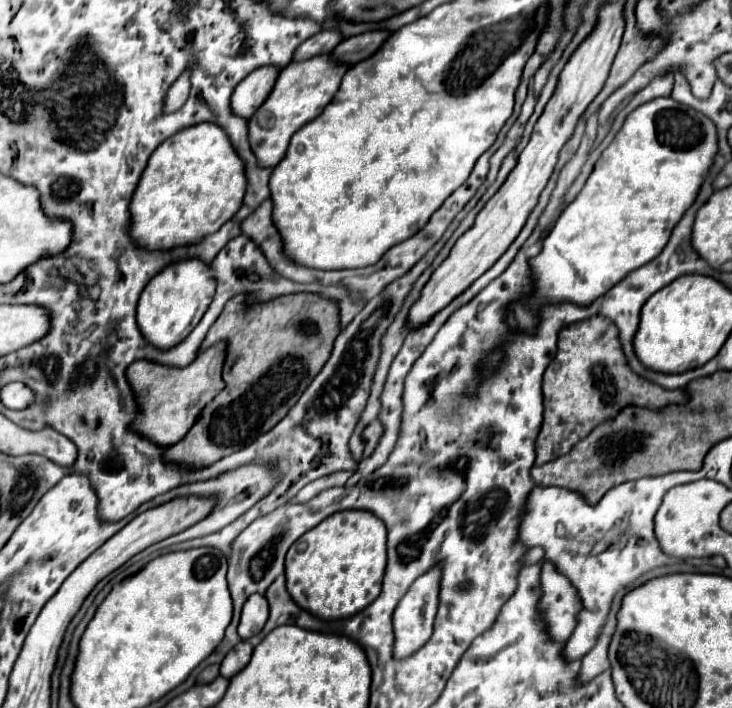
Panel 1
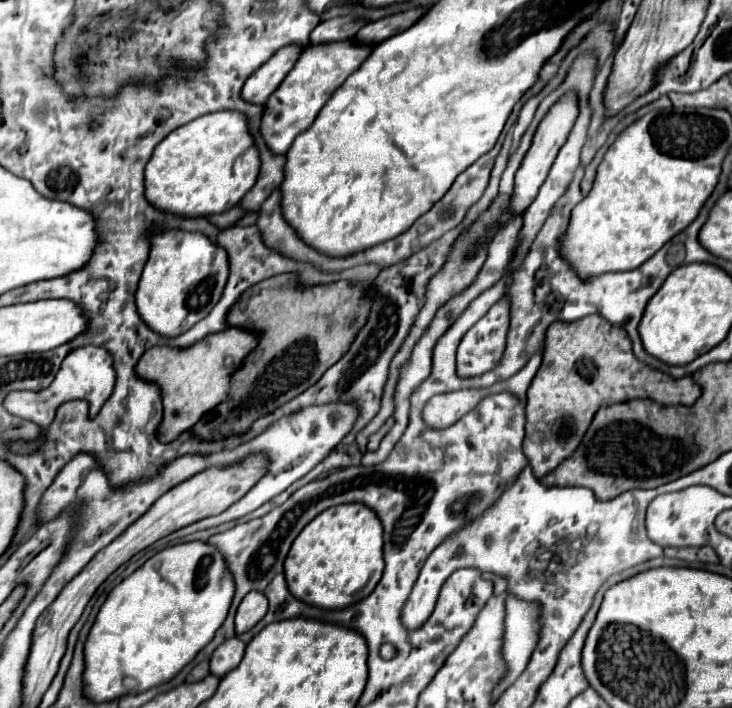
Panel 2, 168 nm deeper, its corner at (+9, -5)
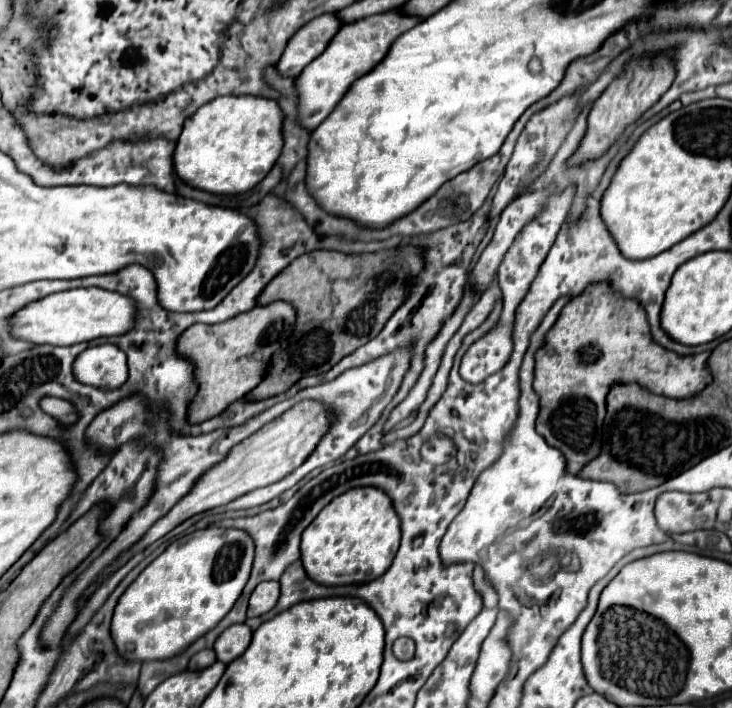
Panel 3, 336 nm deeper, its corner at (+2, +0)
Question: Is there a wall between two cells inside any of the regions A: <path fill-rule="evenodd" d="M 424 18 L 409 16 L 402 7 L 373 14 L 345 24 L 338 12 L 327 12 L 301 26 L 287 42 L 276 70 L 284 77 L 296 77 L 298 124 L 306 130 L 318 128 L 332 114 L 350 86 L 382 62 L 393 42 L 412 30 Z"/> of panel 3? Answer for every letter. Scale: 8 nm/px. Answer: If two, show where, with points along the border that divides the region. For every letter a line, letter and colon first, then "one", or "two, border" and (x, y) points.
A: two, border (343, 22), (324, 49), (296, 77)

